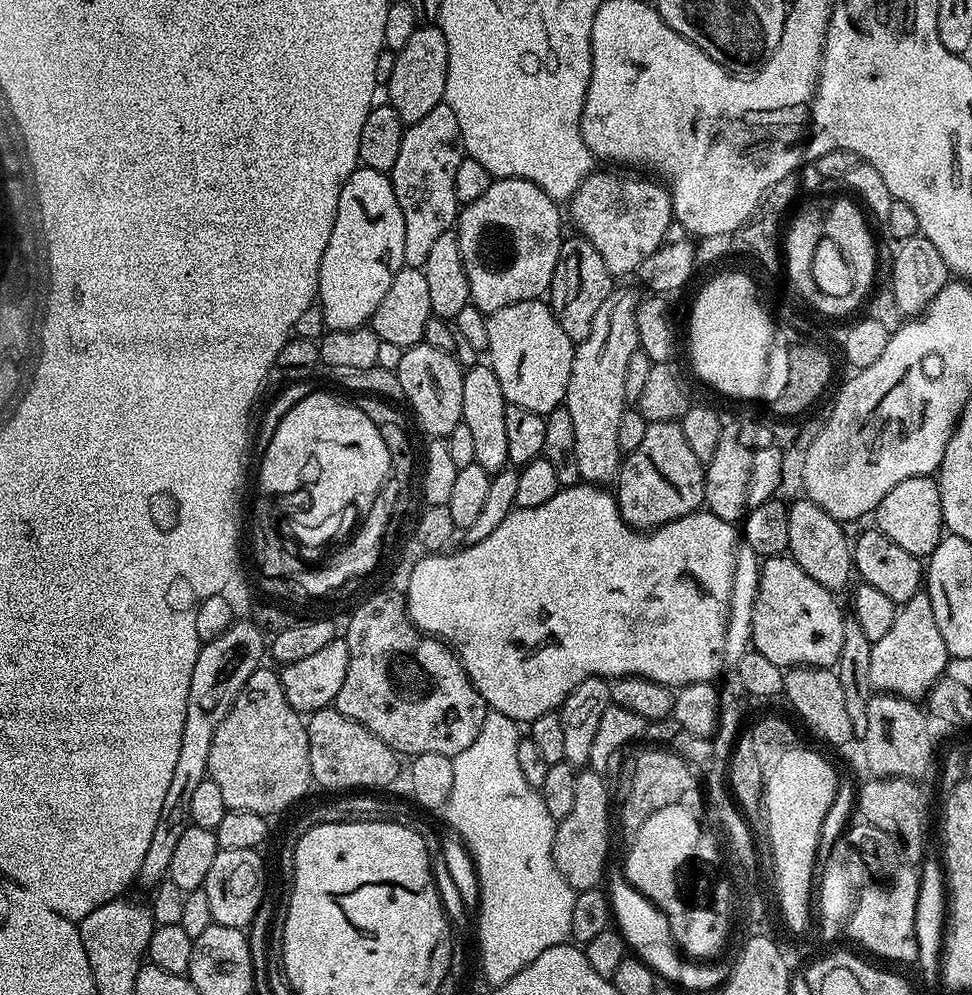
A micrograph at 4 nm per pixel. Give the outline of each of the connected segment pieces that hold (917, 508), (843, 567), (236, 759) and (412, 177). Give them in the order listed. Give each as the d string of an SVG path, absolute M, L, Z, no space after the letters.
M915 476L906 478L906 482L898 482L898 486L894 486L894 490L890 490L890 494L886 494L886 498L882 498L877 506L874 524L882 534L886 534L886 538L890 538L890 542L902 546L902 550L927 558L946 532L942 518L942 498L935 479L932 476Z
M807 498L791 501L788 504L788 517L790 518L790 542L788 552L792 560L818 582L826 591L840 594L848 584L848 579L853 579L854 565L852 563L852 544L850 536L844 533L845 525L839 520L830 518L826 510L822 510L814 501Z
M261 666L254 670L254 674L250 674L250 678L246 682L246 686L238 694L238 698L234 702L232 709L226 714L226 718L222 718L222 722L218 726L218 730L214 730L214 742L210 742L210 754L208 755L208 774L207 779L215 782L220 787L222 798L226 802L229 810L250 810L254 814L265 818L272 818L275 812L284 812L291 804L296 804L308 792L308 787L313 787L314 781L312 771L310 770L310 746L308 745L308 725L305 717L301 713L294 710L294 706L290 706L290 702L284 693L284 687L280 684L280 672L275 667L267 668Z
M440 103L426 114L426 118L418 118L418 122L407 125L404 129L402 147L398 149L398 159L390 173L394 186L394 198L398 198L398 206L402 206L402 222L406 222L406 250L404 263L409 268L423 269L430 249L441 234L453 231L458 219L458 205L454 194L454 174L458 174L458 166L466 159L463 143L458 130L458 118L454 118L454 110L446 103Z

